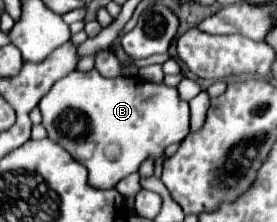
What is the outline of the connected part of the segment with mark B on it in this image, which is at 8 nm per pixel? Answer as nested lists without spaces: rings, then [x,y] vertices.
[[[97,69],[73,71],[59,79],[39,101],[39,109],[47,135],[87,167],[89,181],[97,189],[113,189],[123,177],[135,173],[145,159],[157,159],[171,143],[183,141],[189,133],[189,105],[179,99],[175,87],[145,83],[137,77],[107,79]]]

